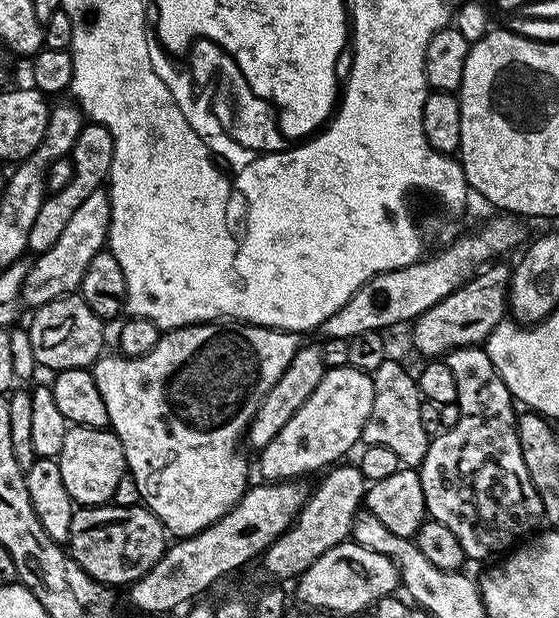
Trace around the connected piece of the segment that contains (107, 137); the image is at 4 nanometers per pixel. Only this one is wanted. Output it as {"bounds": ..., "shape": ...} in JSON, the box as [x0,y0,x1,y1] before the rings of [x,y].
{"bounds":[29,123,115,255],"shape":[[[86,123],[83,131],[79,131],[79,139],[75,139],[71,154],[73,174],[67,187],[52,190],[46,196],[43,207],[39,207],[39,215],[35,215],[35,223],[31,226],[29,236],[30,254],[36,255],[52,247],[59,239],[59,234],[67,227],[67,222],[75,216],[75,211],[91,196],[91,191],[102,188],[108,182],[114,155],[115,139],[111,139],[111,131],[102,125]]]}

